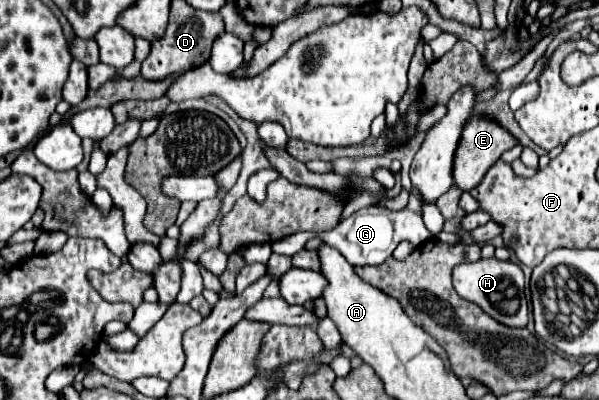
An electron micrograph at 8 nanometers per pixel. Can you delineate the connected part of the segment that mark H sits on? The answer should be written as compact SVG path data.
M479 259L475 263L461 263L453 269L453 287L455 291L467 299L477 303L485 313L493 319L501 321L503 325L511 327L525 327L528 324L528 306L524 293L525 276L521 267L511 261Z

